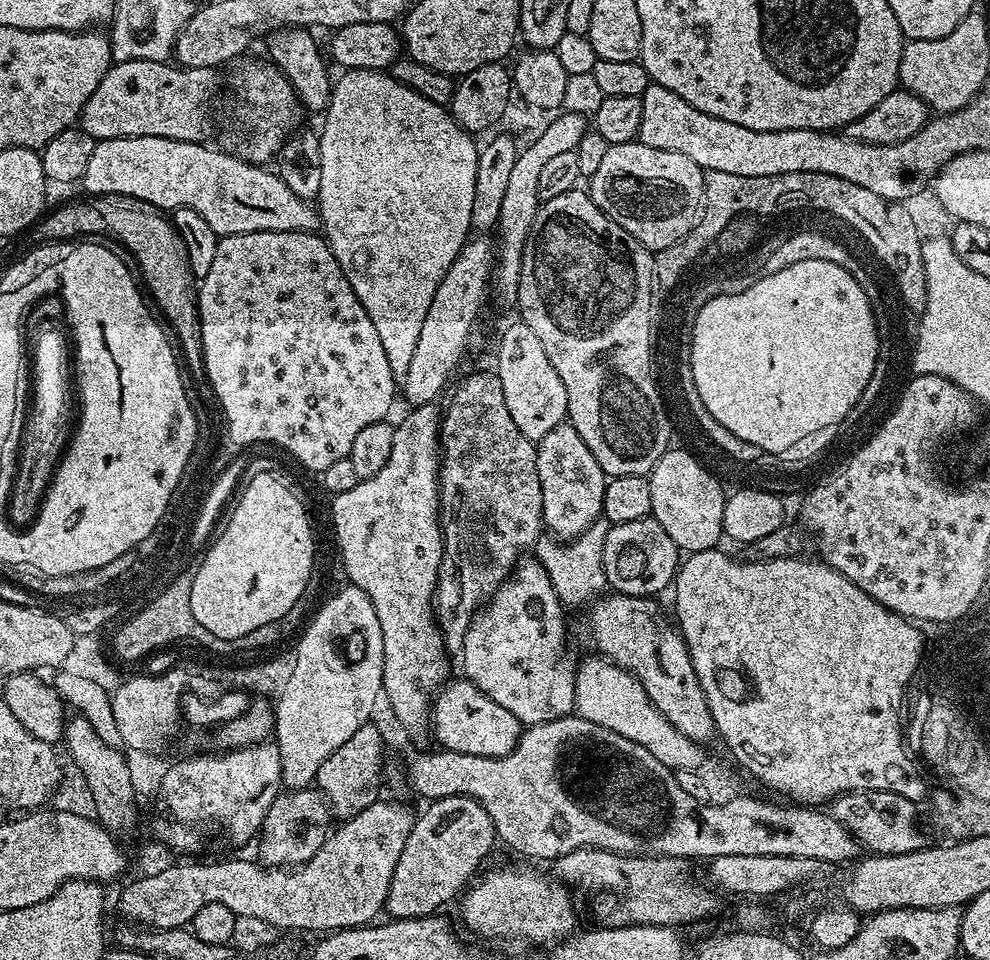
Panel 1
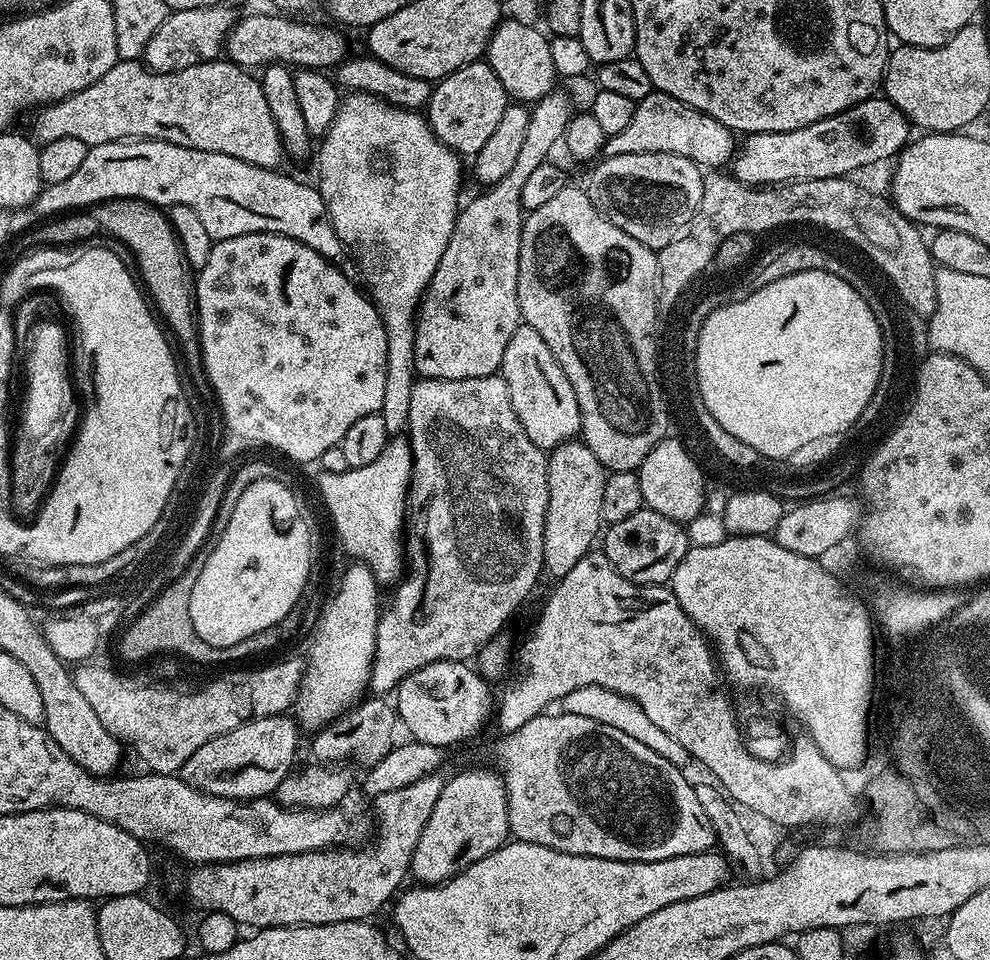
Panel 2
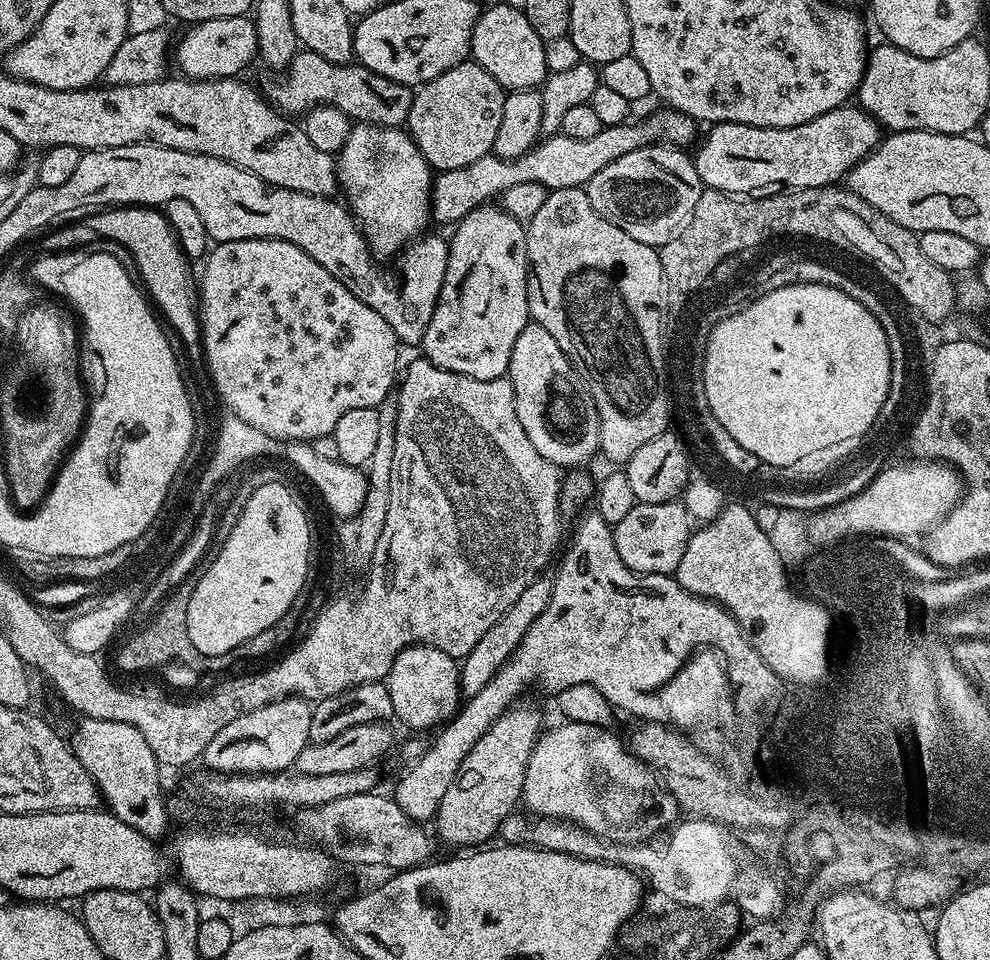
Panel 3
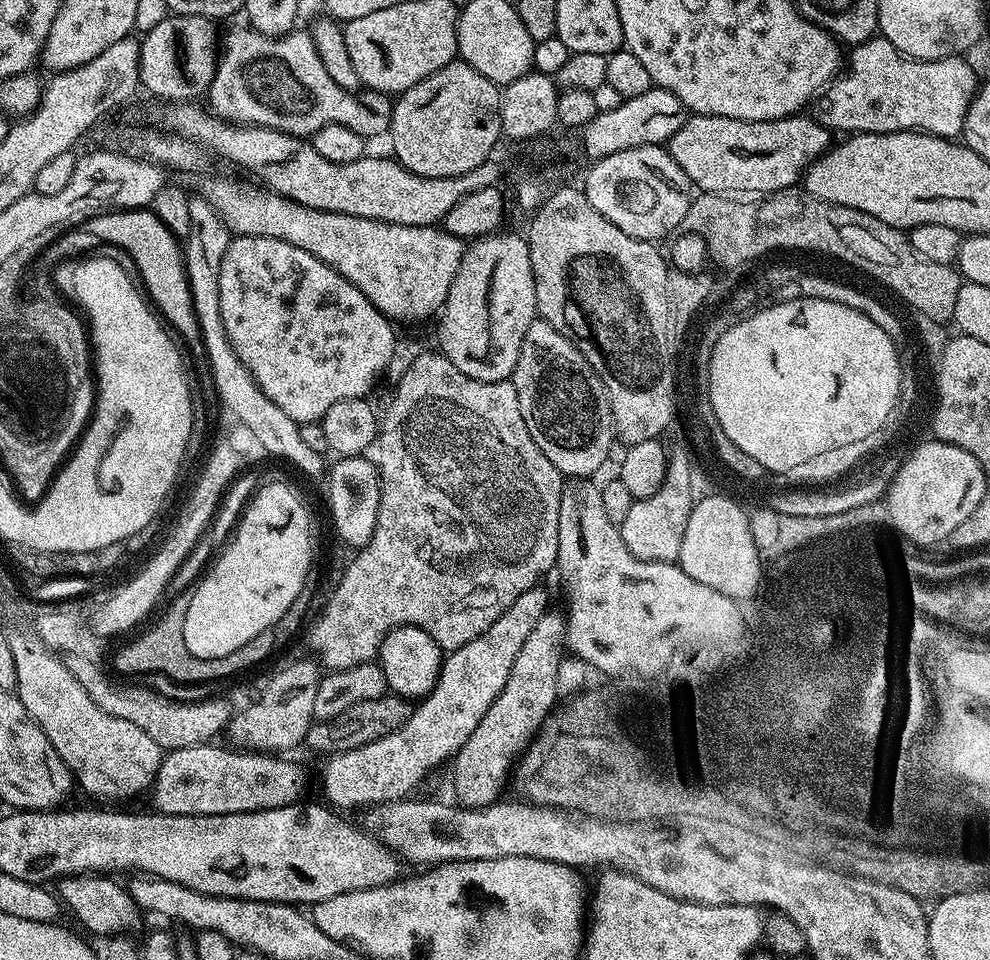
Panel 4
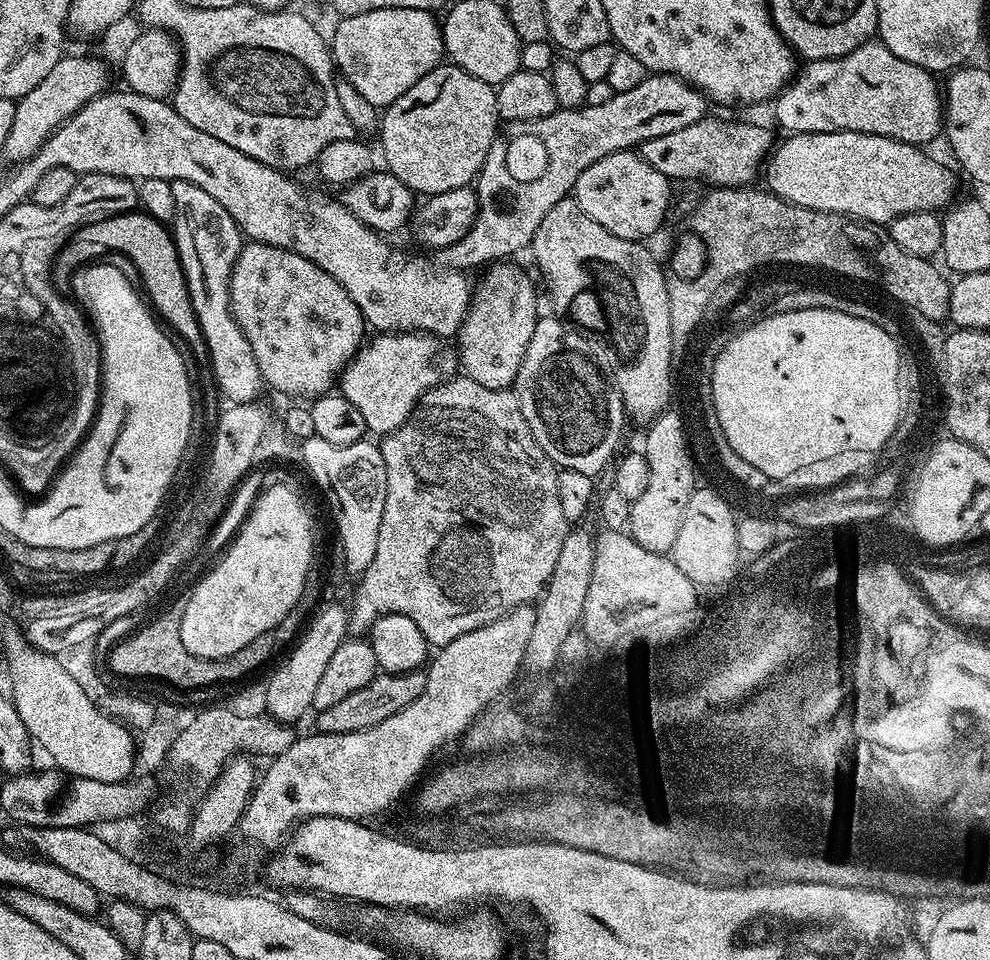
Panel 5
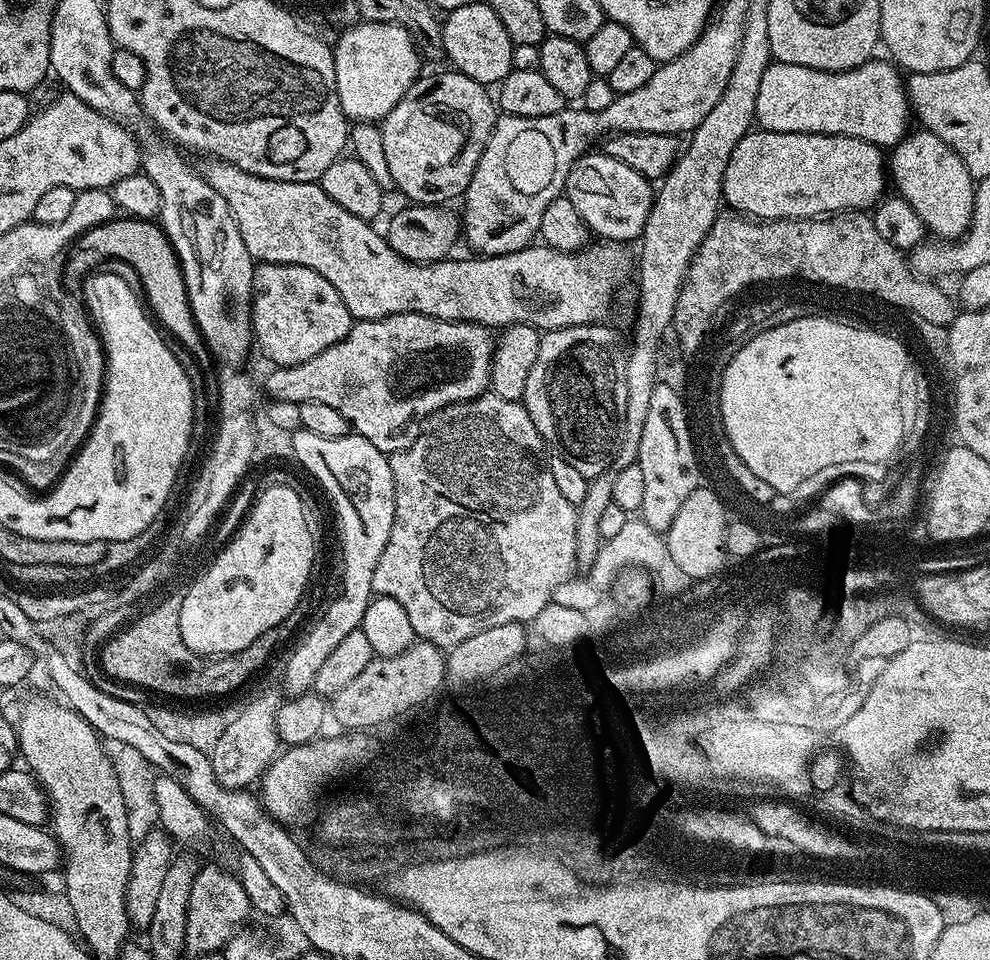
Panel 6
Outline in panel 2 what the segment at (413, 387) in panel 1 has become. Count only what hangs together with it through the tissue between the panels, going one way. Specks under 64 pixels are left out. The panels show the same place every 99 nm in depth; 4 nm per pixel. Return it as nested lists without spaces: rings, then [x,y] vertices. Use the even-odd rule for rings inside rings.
[[[554,90],[542,99],[535,101],[530,108],[530,126],[526,126],[526,138],[522,142],[522,150],[514,161],[510,174],[502,178],[502,182],[487,185],[481,196],[465,203],[456,213],[454,234],[450,234],[450,243],[442,253],[442,262],[438,262],[438,270],[434,270],[434,278],[430,278],[428,289],[420,302],[416,313],[416,337],[414,338],[414,366],[417,377],[430,378],[482,378],[495,376],[500,371],[502,354],[506,354],[506,346],[510,338],[514,338],[514,330],[522,323],[520,319],[520,303],[518,302],[518,258],[522,242],[522,226],[524,216],[522,202],[522,185],[537,166],[549,159],[558,145],[563,141],[564,132],[568,129],[568,121],[574,115],[572,100],[561,90]]]

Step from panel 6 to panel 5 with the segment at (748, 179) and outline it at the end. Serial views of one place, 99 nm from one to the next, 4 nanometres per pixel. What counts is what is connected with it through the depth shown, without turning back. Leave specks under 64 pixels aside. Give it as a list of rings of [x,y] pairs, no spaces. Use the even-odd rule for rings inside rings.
[[[797,132],[788,134],[783,137],[785,140],[773,147],[766,163],[762,168],[762,180],[766,185],[767,191],[772,192],[778,198],[782,198],[786,202],[790,202],[794,206],[802,206],[810,210],[818,210],[819,212],[838,212],[845,216],[853,217],[857,220],[864,221],[865,224],[879,224],[887,226],[894,218],[898,218],[902,214],[910,214],[911,212],[935,212],[947,209],[949,205],[957,199],[956,193],[956,176],[948,168],[943,168],[938,161],[932,156],[927,156],[923,147],[907,144],[901,140],[894,138],[886,138],[878,134],[862,134],[861,132]]]

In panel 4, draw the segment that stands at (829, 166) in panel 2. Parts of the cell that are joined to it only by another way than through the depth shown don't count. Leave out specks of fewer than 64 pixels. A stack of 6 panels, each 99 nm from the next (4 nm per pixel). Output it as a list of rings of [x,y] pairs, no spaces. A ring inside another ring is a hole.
[[[692,114],[668,139],[666,147],[700,192],[771,194],[793,187],[803,177],[808,165],[828,151],[828,136],[829,129],[808,114],[766,122]]]

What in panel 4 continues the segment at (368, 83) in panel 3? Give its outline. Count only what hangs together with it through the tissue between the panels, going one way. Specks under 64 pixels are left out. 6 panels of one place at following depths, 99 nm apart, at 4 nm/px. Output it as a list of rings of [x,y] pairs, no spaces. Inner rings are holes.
[[[251,26],[243,27],[232,28],[225,36],[223,33],[216,73],[206,91],[206,104],[212,115],[229,124],[273,128],[299,138],[311,138],[318,130],[331,124],[346,126],[354,134],[365,138],[380,136],[383,132],[385,135],[391,129],[393,101],[387,95],[374,91],[369,91],[365,100],[359,100],[361,97],[357,93],[342,90],[342,86],[326,74],[326,66],[322,66],[322,58],[318,58],[318,50],[314,50],[307,31],[293,30],[284,36],[267,36]]]

